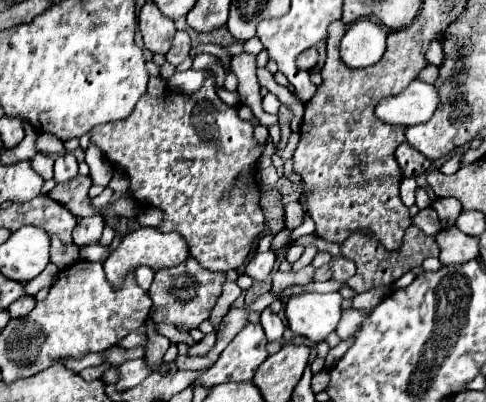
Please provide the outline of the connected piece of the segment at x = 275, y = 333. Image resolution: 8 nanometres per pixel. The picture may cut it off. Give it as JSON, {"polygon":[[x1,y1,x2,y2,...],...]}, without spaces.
{"polygon":[[268,308,262,312,262,320,260,320,260,324,262,324,264,332,266,332,268,342,276,342,276,340,280,340,282,334,284,334,284,328,286,328,284,322,280,320,280,316,278,316,278,314,272,314]]}

